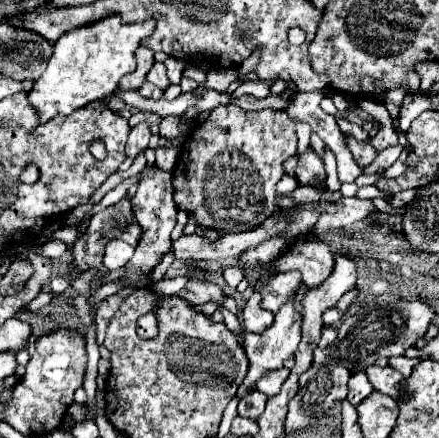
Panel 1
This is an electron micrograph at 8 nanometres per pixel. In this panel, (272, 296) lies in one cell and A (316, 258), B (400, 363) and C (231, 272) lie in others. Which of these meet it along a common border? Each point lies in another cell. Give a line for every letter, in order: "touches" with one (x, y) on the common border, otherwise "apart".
A: touches (296, 272)
B: apart
C: apart

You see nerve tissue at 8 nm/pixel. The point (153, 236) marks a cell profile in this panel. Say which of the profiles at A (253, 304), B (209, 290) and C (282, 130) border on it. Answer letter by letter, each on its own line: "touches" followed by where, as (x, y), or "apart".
A: apart
B: apart
C: touches (174, 190)

